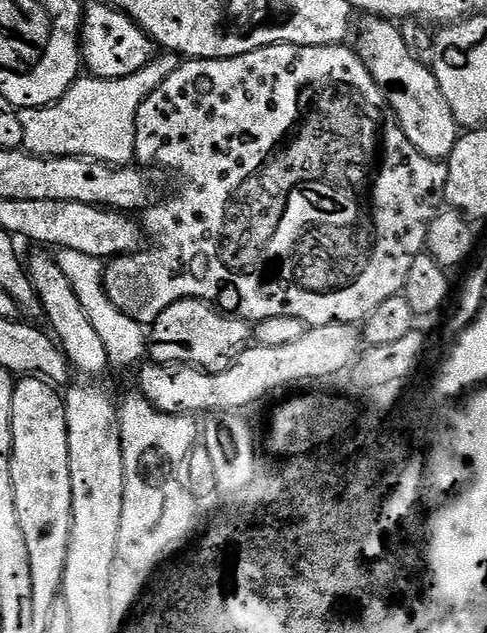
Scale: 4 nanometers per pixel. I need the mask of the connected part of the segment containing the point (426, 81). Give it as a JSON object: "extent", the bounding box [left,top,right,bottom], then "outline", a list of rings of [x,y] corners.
{"extent":[355,17,461,160],"outline":[[[382,17],[365,20],[357,35],[355,50],[365,62],[369,75],[383,92],[407,139],[425,156],[446,160],[460,139],[461,127],[447,99],[443,97],[432,70],[426,64],[424,67],[418,56],[408,52],[396,22]]]}

